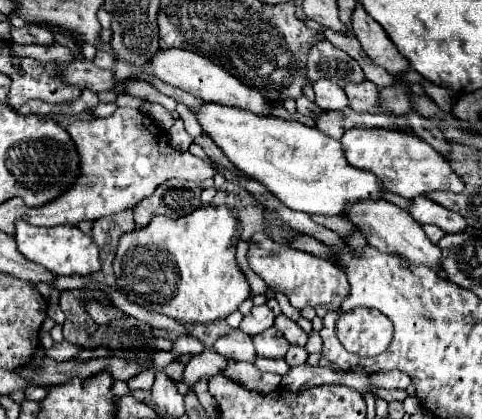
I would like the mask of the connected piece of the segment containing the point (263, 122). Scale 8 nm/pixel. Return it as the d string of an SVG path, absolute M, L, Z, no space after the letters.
M203 103L201 107L193 107L191 113L195 113L201 129L205 135L213 139L213 143L225 153L225 157L243 173L263 183L283 205L295 211L303 211L309 215L339 215L345 217L343 209L359 199L379 199L379 189L385 189L377 177L371 171L355 169L347 163L343 145L329 135L323 135L315 127L301 125L297 121L285 121L281 117L259 117L251 111L235 109L235 107L223 107L217 103Z

